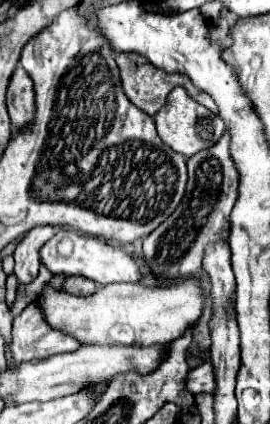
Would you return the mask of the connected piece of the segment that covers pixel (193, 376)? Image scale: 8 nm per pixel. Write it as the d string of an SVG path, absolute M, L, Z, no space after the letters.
M208 361L208 363L202 363L196 369L192 369L188 373L188 377L186 377L186 385L188 385L188 391L192 395L198 395L198 393L214 393L216 391L214 365Z

